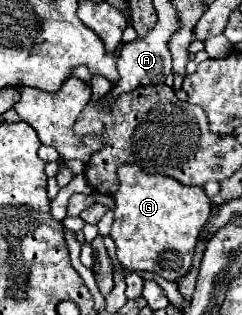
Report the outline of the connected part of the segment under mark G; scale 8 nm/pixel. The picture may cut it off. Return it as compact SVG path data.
M122 165L118 169L120 189L114 195L114 225L110 237L116 245L116 257L126 271L150 271L162 275L166 281L182 279L190 267L196 249L196 239L210 215L210 199L202 187L188 187L166 175L148 175L136 165Z

